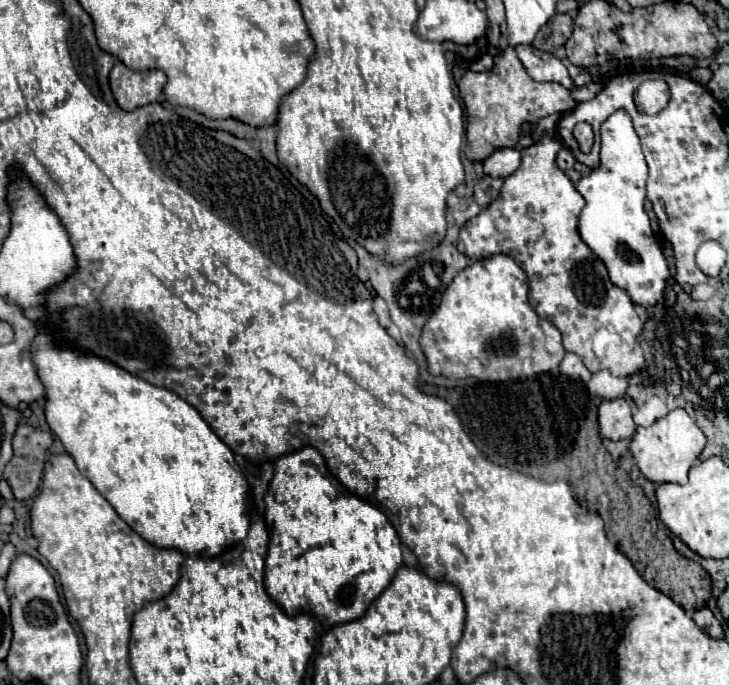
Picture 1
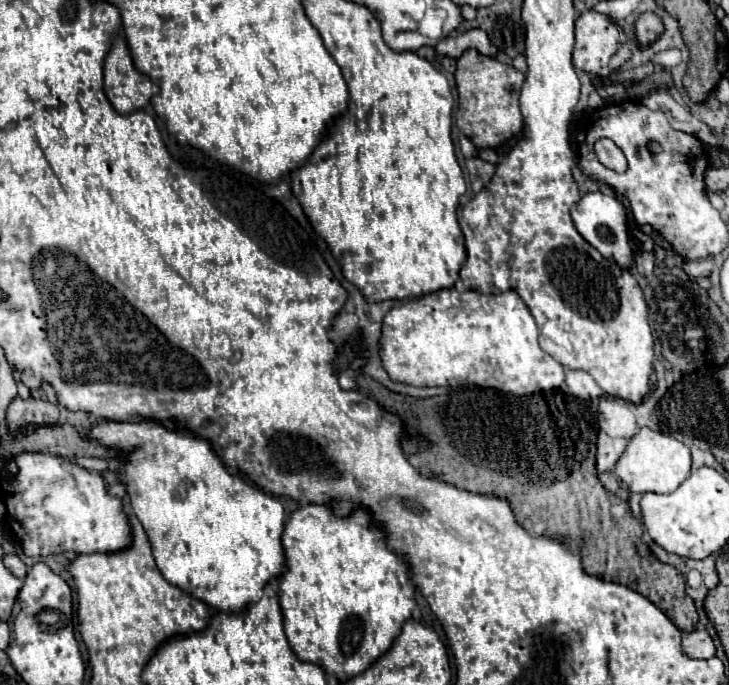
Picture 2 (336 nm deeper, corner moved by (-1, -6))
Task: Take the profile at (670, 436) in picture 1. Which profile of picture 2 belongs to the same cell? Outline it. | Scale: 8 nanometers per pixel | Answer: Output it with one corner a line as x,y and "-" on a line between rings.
640,428
638,434
628,440
624,454
616,462
614,474
628,486
630,492
668,494
690,476
690,450
672,436
654,432
650,428

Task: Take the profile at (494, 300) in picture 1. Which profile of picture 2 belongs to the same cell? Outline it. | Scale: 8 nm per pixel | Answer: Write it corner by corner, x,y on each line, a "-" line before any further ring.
446,288
430,296
412,298
390,308
382,320
382,336
378,342
382,366
390,380
410,386
446,386
452,380
466,380
482,388
496,388
514,396
528,396
540,390
558,388
564,382
564,368
550,354
538,346
536,322
512,290
498,296
484,296
480,292
462,292

